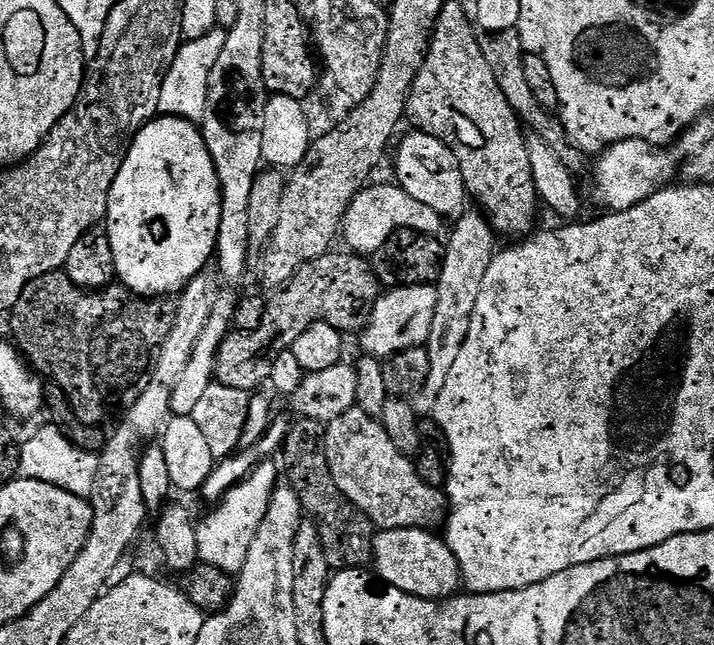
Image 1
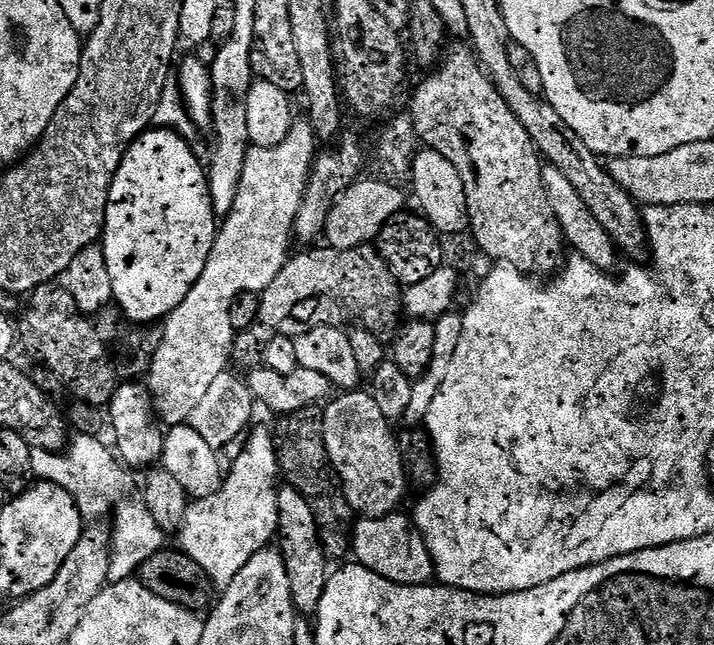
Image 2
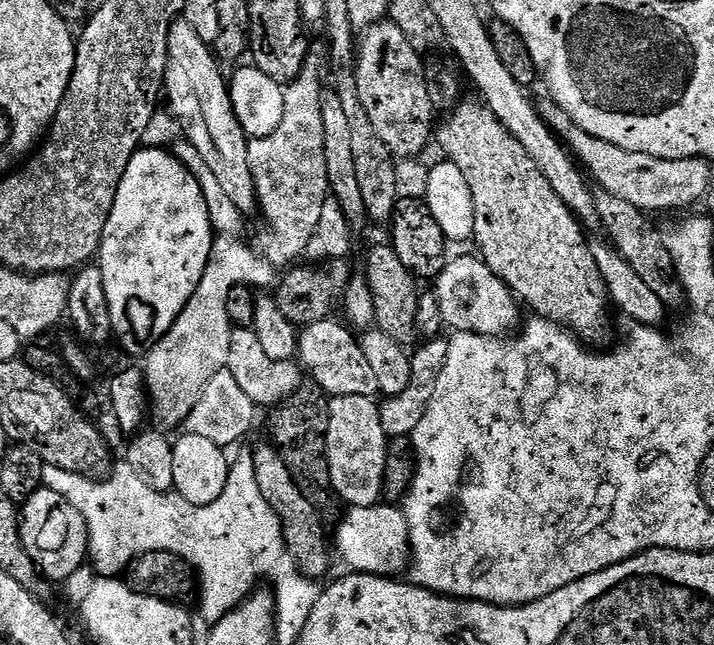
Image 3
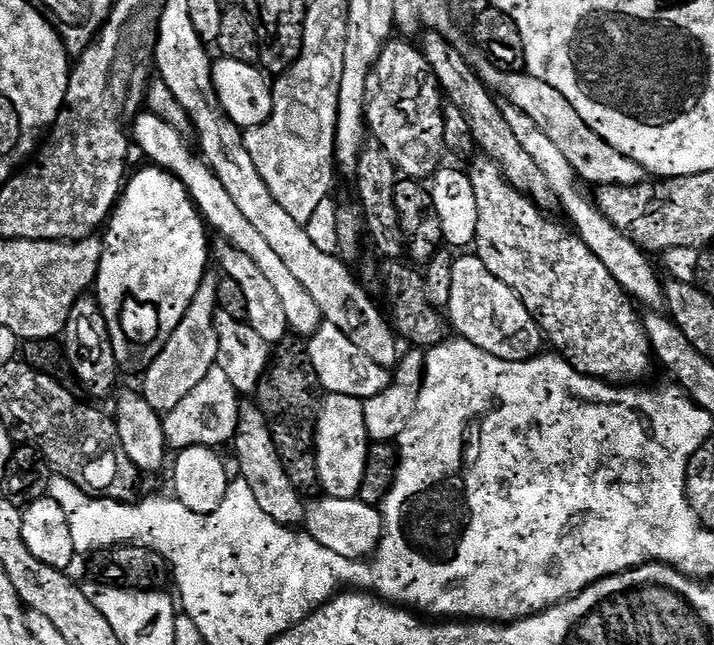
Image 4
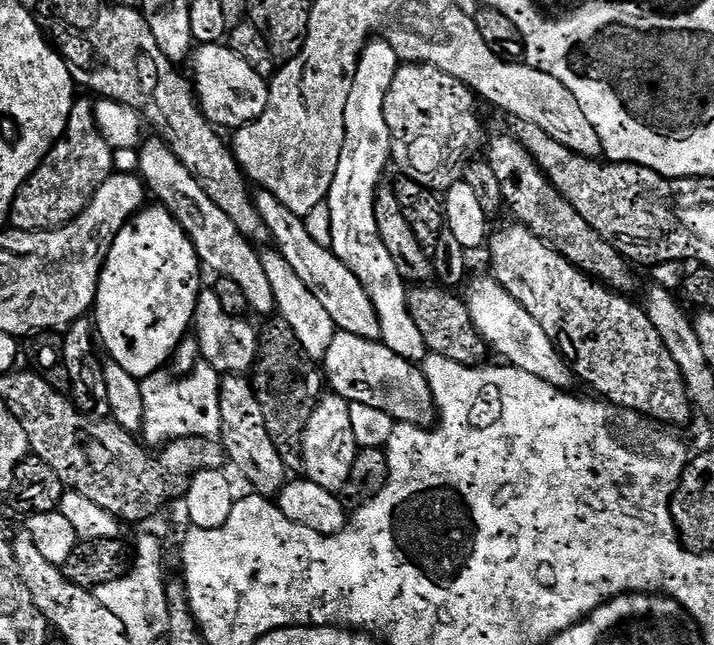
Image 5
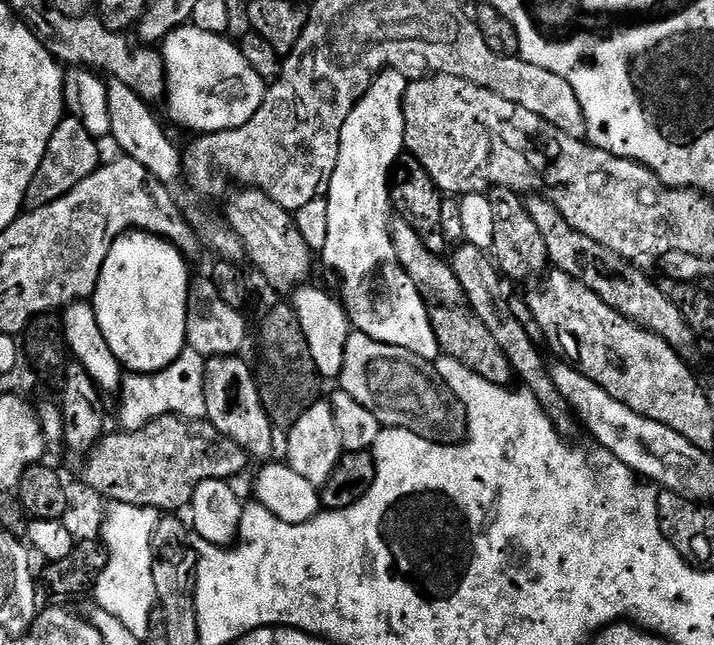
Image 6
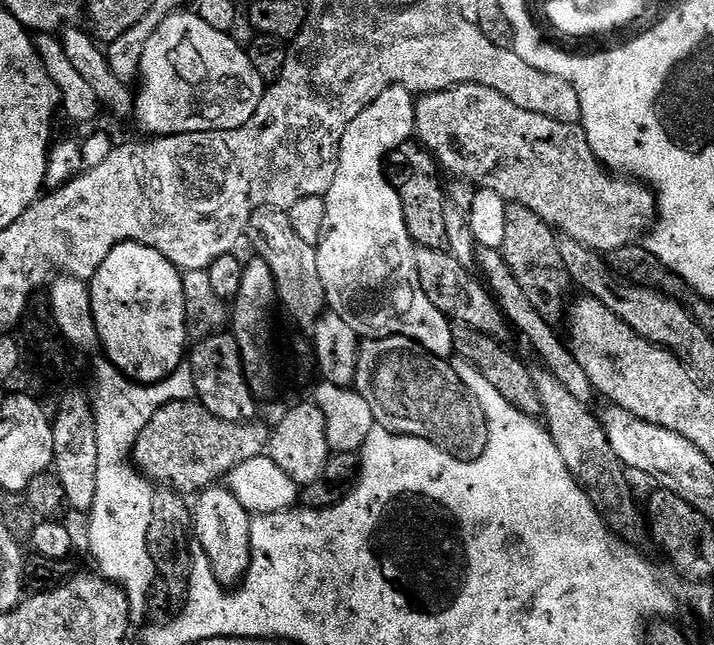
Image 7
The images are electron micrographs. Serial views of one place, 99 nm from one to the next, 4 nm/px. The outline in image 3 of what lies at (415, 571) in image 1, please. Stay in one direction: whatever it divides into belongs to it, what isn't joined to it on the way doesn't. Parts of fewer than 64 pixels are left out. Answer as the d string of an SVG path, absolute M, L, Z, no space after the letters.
M388 502L361 508L349 507L344 521L334 532L334 548L349 564L351 571L365 576L387 576L396 578L400 571L409 567L412 558L412 543L408 534L408 523L403 511Z

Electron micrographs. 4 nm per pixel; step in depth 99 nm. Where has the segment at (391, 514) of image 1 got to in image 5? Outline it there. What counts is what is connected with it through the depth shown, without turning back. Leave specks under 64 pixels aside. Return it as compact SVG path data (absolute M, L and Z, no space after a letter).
M335 394L321 395L316 408L310 414L310 422L306 422L302 442L303 475L318 482L322 490L343 493L350 478L350 470L356 461L357 451L354 430L350 427L349 401Z

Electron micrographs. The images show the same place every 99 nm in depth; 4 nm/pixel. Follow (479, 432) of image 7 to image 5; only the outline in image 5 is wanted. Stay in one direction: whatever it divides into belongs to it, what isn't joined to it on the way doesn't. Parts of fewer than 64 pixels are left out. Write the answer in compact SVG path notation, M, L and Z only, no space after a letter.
M337 331L329 344L329 349L324 354L322 372L326 377L327 387L329 384L332 387L329 389L335 395L354 404L374 406L378 410L390 414L393 421L428 426L437 419L438 409L434 399L434 390L429 386L423 369L413 361L394 354L394 350L390 350L380 340L367 340L358 334Z

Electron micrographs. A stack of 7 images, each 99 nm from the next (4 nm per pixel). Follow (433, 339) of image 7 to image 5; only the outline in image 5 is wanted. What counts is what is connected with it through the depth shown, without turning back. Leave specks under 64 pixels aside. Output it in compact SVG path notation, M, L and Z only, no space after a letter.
M383 38L369 39L350 76L348 97L344 107L342 154L338 158L338 170L334 174L334 182L328 191L326 203L330 210L330 222L332 223L332 252L362 282L380 323L380 340L390 350L394 350L394 354L413 362L420 362L426 355L424 339L418 331L418 326L414 326L414 318L410 318L406 282L398 274L398 266L394 266L390 254L386 251L386 246L382 243L374 214L376 190L382 182L380 175L383 174L384 167L390 164L392 154L392 139L384 118L384 96L390 90L390 82L394 78L397 67L398 57L387 40Z

